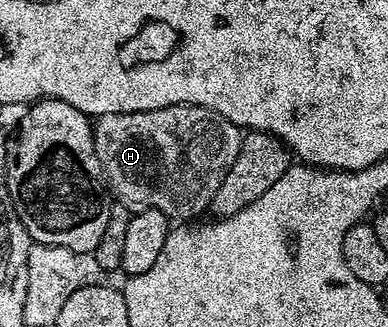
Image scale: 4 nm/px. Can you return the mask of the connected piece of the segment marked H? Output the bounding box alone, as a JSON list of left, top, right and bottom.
[92,105,242,223]

